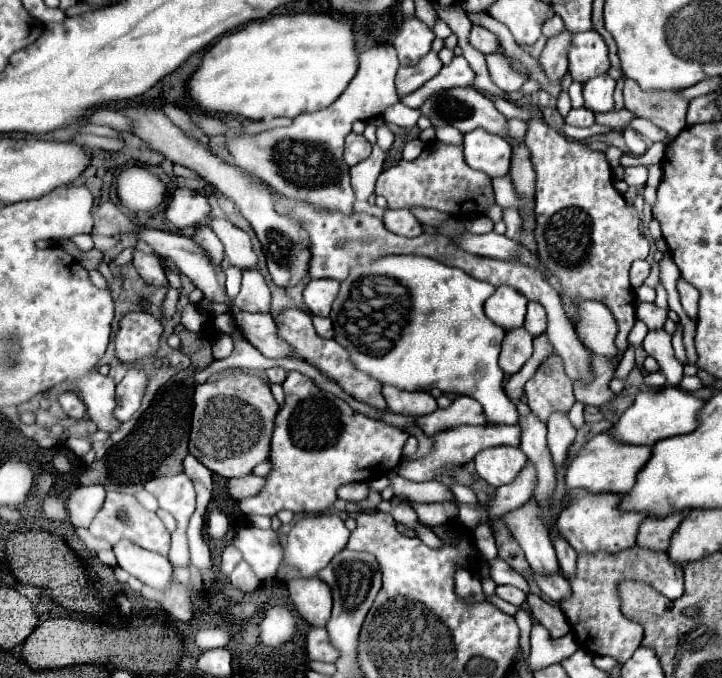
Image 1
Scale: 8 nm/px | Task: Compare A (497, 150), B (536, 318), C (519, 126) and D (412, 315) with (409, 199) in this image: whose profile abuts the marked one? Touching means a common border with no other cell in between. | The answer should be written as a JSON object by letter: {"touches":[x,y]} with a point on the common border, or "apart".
{"A":{"touches":[472,167]},"B":"apart","C":"apart","D":"apart"}

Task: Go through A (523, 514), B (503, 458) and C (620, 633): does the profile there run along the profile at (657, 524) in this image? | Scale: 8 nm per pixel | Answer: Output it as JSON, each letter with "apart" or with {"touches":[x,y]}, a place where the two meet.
{"A":"apart","B":"apart","C":{"touches":[650,548]}}

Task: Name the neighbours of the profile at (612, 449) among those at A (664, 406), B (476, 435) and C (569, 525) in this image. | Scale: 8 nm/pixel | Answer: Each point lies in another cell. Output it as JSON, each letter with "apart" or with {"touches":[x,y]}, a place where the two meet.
{"A":{"touches":[626,441]},"B":"apart","C":{"touches":[596,491]}}

